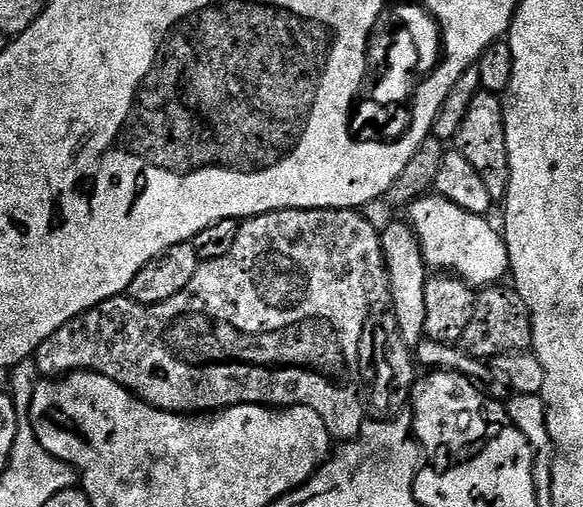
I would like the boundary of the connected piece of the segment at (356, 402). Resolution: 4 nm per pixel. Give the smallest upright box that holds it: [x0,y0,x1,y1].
[34,209,390,444]

